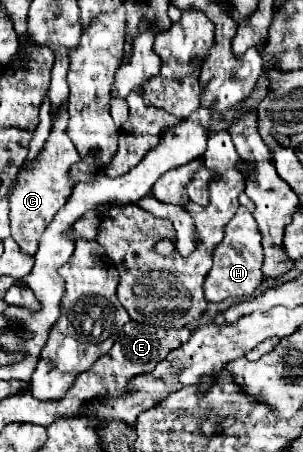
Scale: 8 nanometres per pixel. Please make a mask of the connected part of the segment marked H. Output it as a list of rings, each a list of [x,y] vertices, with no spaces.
[[[238,208],[234,218],[230,220],[230,224],[226,226],[224,240],[214,248],[214,266],[208,272],[206,282],[204,282],[204,296],[208,302],[220,302],[220,300],[232,298],[232,296],[236,296],[236,298],[248,296],[258,288],[258,284],[262,282],[260,268],[262,268],[262,260],[264,260],[260,240],[262,240],[262,236],[260,236],[254,216],[246,208]]]

